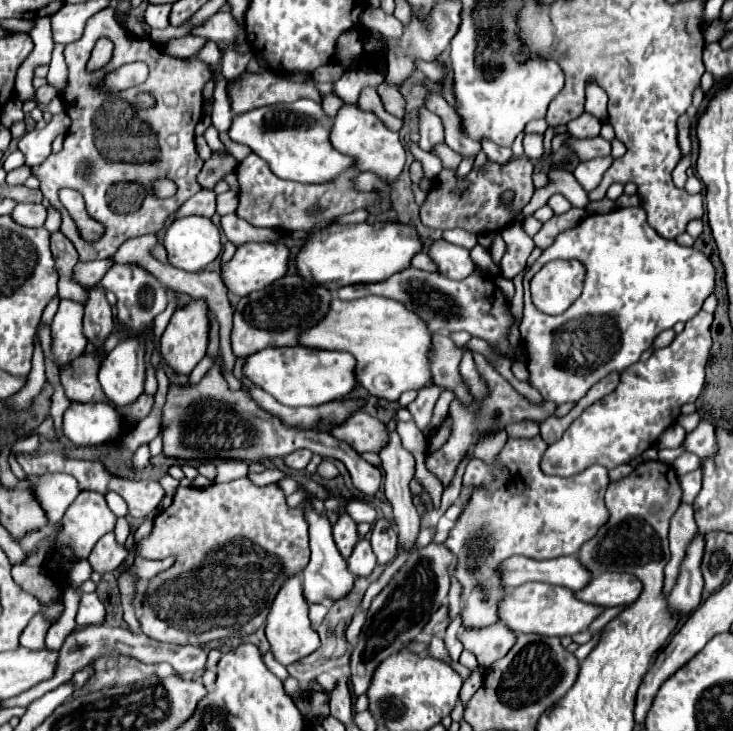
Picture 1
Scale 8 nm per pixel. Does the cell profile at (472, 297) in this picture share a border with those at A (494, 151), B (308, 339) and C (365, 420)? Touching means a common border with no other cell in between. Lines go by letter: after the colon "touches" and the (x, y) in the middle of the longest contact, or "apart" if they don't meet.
A: apart
B: touches (395, 300)
C: apart

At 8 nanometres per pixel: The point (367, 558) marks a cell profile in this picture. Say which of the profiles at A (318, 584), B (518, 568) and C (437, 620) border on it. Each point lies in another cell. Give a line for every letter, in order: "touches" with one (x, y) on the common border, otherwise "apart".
A: touches (349, 570)
B: apart
C: apart

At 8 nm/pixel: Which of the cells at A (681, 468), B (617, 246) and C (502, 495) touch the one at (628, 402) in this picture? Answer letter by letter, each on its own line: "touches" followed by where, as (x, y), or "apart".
A: apart
B: touches (631, 365)
C: touches (570, 476)

